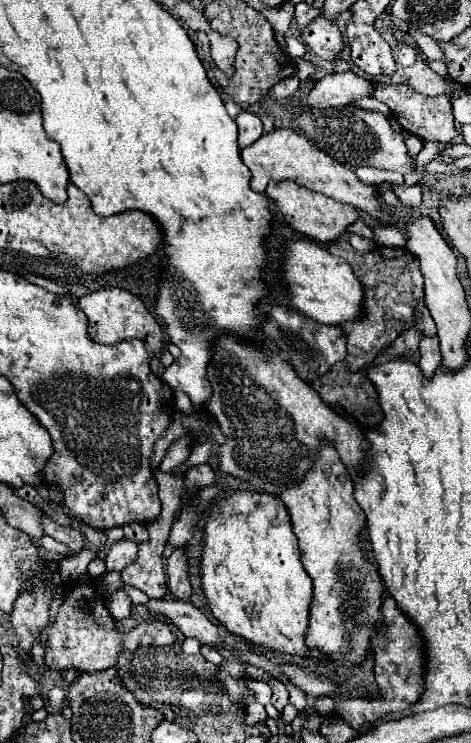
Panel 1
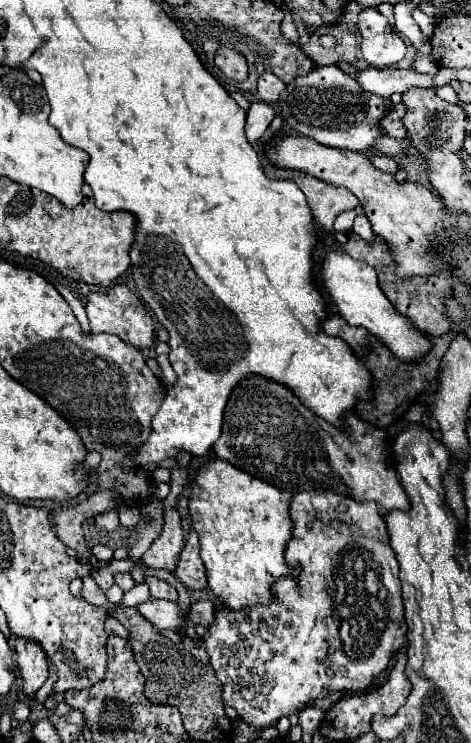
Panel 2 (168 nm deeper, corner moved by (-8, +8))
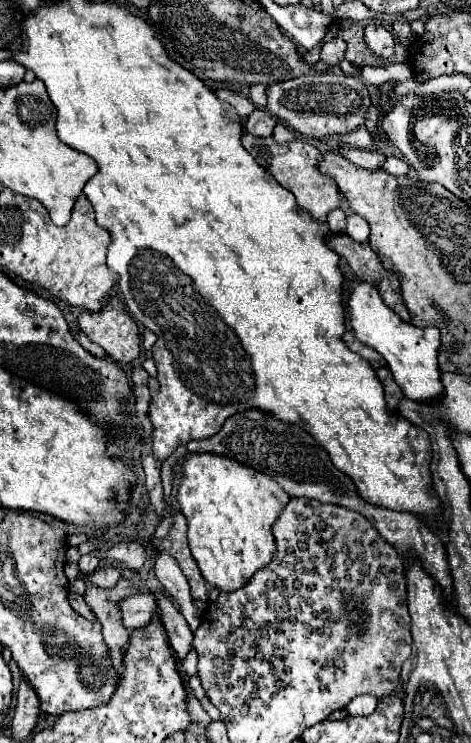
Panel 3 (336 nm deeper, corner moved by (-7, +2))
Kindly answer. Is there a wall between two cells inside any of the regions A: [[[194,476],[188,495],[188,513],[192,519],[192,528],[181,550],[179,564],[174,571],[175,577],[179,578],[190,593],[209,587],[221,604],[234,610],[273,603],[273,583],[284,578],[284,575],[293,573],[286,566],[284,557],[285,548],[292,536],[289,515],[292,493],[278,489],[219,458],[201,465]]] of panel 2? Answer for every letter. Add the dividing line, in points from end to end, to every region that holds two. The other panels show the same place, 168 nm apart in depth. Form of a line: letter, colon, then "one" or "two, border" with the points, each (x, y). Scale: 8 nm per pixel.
A: two, border (192, 528), (198, 538), (198, 554), (202, 560), (208, 586)

